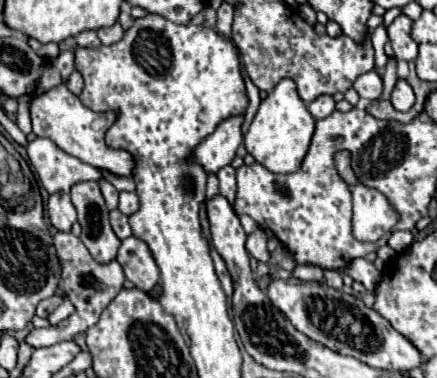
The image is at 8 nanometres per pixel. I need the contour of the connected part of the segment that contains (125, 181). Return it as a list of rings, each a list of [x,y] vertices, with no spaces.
[[[101,171],[101,173],[106,179],[113,183],[118,192],[133,192],[136,189],[136,184],[132,177],[118,177],[116,175],[108,173],[107,171]]]

